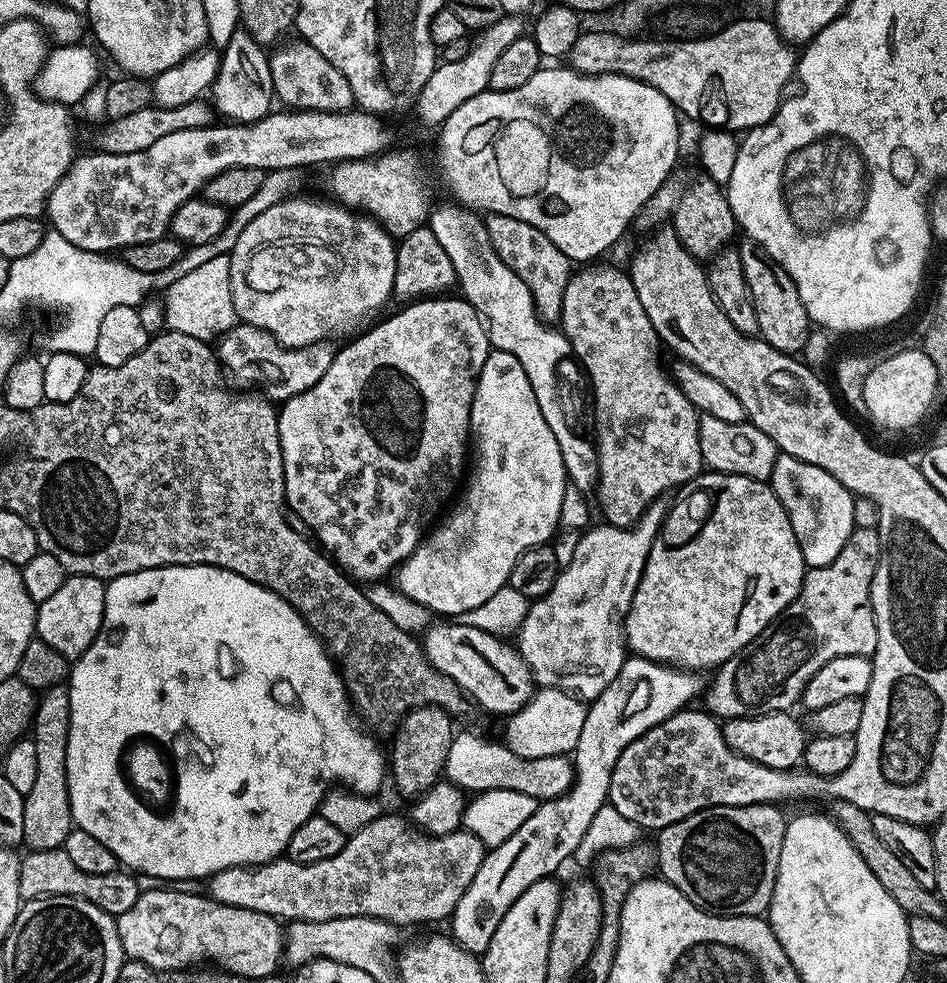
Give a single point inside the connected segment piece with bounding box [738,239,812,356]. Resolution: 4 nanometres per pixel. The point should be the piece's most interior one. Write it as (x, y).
(783, 322)

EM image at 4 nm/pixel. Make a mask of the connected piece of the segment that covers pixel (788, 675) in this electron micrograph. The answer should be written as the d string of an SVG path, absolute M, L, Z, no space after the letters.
M856 528L850 534L842 554L830 562L830 566L808 568L800 593L791 600L766 627L738 654L734 654L719 668L715 669L712 685L707 685L703 693L703 707L721 721L730 718L761 716L775 712L789 711L792 703L799 701L804 694L806 682L834 658L843 656L866 656L871 658L878 646L878 626L872 609L872 583L876 567L880 561L880 534L876 528Z

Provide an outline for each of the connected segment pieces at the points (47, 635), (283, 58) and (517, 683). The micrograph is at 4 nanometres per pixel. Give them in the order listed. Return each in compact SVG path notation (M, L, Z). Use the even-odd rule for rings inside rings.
M67 575L57 591L46 598L45 602L37 605L36 636L48 646L54 647L58 653L69 662L80 659L82 654L93 644L102 618L105 616L105 581L92 575Z
M299 38L293 44L284 42L270 56L270 78L273 80L274 96L285 109L302 112L347 112L353 107L350 82L342 78L342 70L322 58L314 46Z
M436 622L423 633L424 656L444 676L449 676L469 701L477 700L488 712L497 712L501 718L516 712L530 699L534 691L532 671L511 643L503 644L499 635L484 632L463 622Z

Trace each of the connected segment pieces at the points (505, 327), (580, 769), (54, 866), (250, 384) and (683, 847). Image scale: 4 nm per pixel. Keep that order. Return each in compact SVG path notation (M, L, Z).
M455 202L447 203L431 209L427 227L431 228L434 238L438 238L442 250L446 250L450 262L454 262L456 284L464 291L461 292L463 299L472 304L483 318L489 345L497 352L514 354L514 358L522 362L522 370L526 370L526 378L530 378L530 387L534 389L538 410L542 410L546 426L550 426L554 438L558 438L558 450L562 450L562 466L569 485L585 494L591 493L598 478L596 445L589 437L587 440L580 436L579 430L572 425L564 409L564 396L560 393L560 363L572 356L570 342L559 327L544 323L536 313L534 298L526 282L522 282L502 258L498 258L490 242L487 223L471 208Z
M629 655L618 678L587 705L586 722L574 753L574 779L571 788L556 800L537 803L534 814L499 846L484 855L482 866L450 917L450 935L456 943L473 954L482 954L498 930L506 911L534 882L551 877L560 864L575 857L579 843L586 836L595 814L608 804L610 778L622 750L654 726L666 722L675 712L685 711L692 699L702 692L695 671L673 668L641 656Z
M63 847L29 851L21 859L18 874L18 890L25 901L40 900L44 896L73 896L82 898L115 917L126 914L126 910L130 910L134 902L138 902L142 891L139 882L141 883L128 870L117 870L110 874L86 874L86 870L78 870L78 866L70 862Z
M243 322L237 323L235 327L220 336L218 343L220 343L220 348L218 344L218 359L227 379L229 381L232 379L231 383L240 390L252 390L255 389L255 384L264 383L268 387L266 395L273 402L283 402L310 390L310 386L314 386L314 382L318 382L318 378L322 378L322 374L330 370L330 362L334 362L338 351L337 345L332 345L335 344L332 342L311 344L308 348L285 348L266 330L258 330Z
M775 804L703 808L682 822L659 829L655 837L658 872L694 906L718 916L759 916L767 913L782 838L788 820Z

